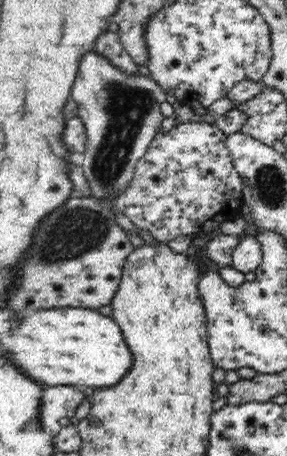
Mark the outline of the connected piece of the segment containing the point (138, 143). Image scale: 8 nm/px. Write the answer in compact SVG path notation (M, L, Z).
M90 50L79 61L78 74L69 96L77 104L77 116L83 120L85 126L86 148L79 161L93 192L92 197L99 200L126 190L129 181L133 179L138 161L159 133L161 121L164 119L160 107L166 101L166 91L151 76L125 73L113 65L112 61Z

